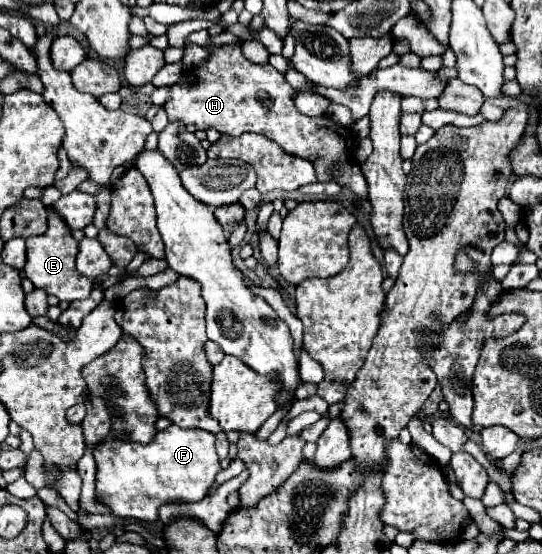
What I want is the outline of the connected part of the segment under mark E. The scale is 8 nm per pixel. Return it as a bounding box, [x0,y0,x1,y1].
[25,210,95,302]

